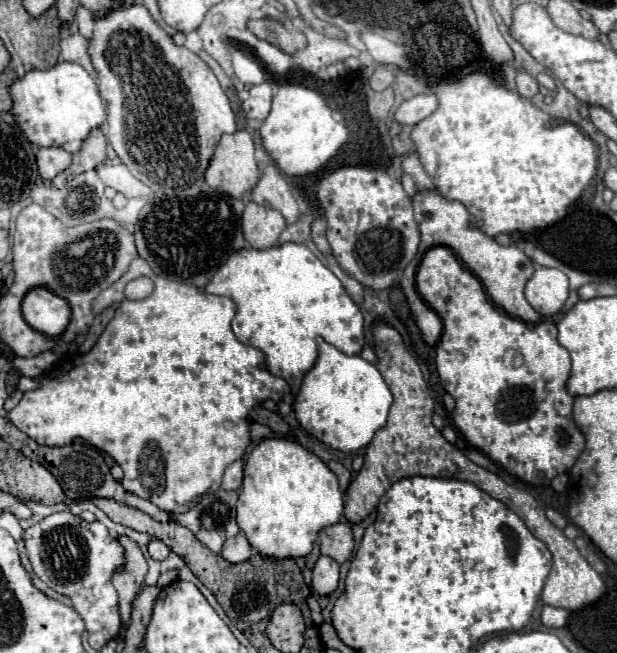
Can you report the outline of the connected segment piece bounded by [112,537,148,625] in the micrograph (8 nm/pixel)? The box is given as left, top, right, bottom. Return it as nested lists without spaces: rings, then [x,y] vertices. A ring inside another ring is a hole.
[[[120,537],[120,543],[126,549],[126,567],[124,567],[124,571],[114,575],[112,583],[114,583],[116,591],[120,593],[120,617],[122,617],[122,623],[128,625],[130,613],[132,613],[132,601],[134,601],[136,593],[144,585],[144,575],[148,571],[148,565],[146,565],[146,559],[144,559],[142,551],[138,549],[138,545],[132,539]]]

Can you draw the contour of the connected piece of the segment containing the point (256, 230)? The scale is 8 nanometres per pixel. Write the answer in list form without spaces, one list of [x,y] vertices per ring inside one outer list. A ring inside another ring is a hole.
[[[250,201],[242,215],[242,231],[244,239],[254,249],[270,249],[278,245],[280,233],[286,229],[286,221],[282,213],[274,209],[266,209]]]

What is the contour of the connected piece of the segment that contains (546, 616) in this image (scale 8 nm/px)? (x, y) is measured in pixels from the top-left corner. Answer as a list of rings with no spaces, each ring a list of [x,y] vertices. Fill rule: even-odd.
[[[546,605],[542,609],[542,623],[548,627],[548,629],[560,629],[568,623],[568,611],[566,609],[558,609],[558,607],[550,607]]]

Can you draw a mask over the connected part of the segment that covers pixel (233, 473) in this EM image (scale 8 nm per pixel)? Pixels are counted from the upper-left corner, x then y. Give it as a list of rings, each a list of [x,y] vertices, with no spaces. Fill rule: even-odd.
[[[234,461],[232,465],[226,467],[224,471],[224,479],[222,479],[222,487],[226,491],[236,491],[240,489],[244,479],[244,461]]]

